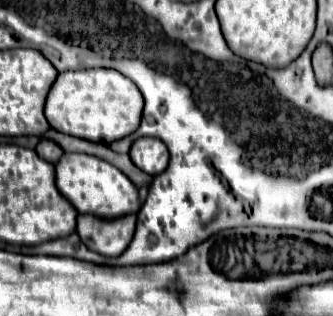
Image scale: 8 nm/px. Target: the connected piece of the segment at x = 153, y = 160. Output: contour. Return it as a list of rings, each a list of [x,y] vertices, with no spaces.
[[[139,137],[133,143],[129,155],[131,155],[131,161],[151,177],[163,173],[169,163],[169,151],[165,143],[155,137]]]

